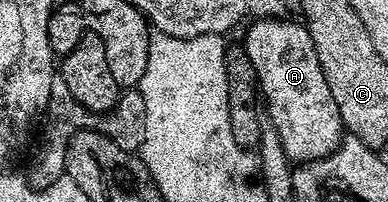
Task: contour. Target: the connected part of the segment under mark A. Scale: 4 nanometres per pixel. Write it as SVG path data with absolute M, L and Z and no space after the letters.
M262 17L254 21L246 35L244 50L258 74L261 98L266 98L270 106L268 120L279 134L284 155L295 164L305 165L335 151L344 136L344 126L308 29L301 22L289 23L278 18Z

